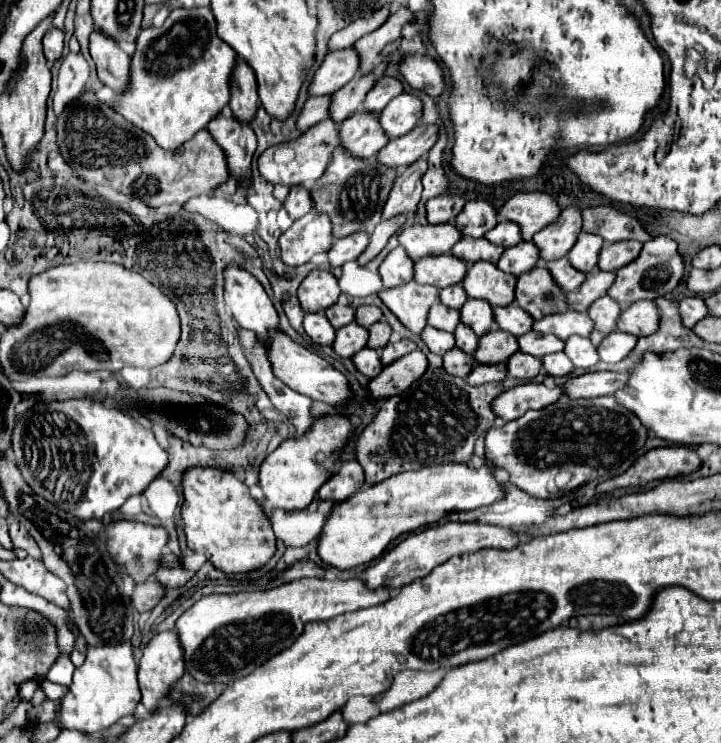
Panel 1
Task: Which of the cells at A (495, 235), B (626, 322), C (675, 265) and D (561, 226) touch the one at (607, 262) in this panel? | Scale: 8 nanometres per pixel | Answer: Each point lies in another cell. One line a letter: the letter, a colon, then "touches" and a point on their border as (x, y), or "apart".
A: apart
B: apart
C: touches (632, 259)
D: apart

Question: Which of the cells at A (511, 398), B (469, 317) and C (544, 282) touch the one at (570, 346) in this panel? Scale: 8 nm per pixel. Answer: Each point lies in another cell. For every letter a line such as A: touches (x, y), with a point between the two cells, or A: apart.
A: apart
B: apart
C: apart

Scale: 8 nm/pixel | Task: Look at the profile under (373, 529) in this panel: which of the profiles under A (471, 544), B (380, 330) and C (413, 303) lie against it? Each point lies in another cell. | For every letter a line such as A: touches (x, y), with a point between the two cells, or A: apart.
A: touches (420, 529)
B: apart
C: apart

